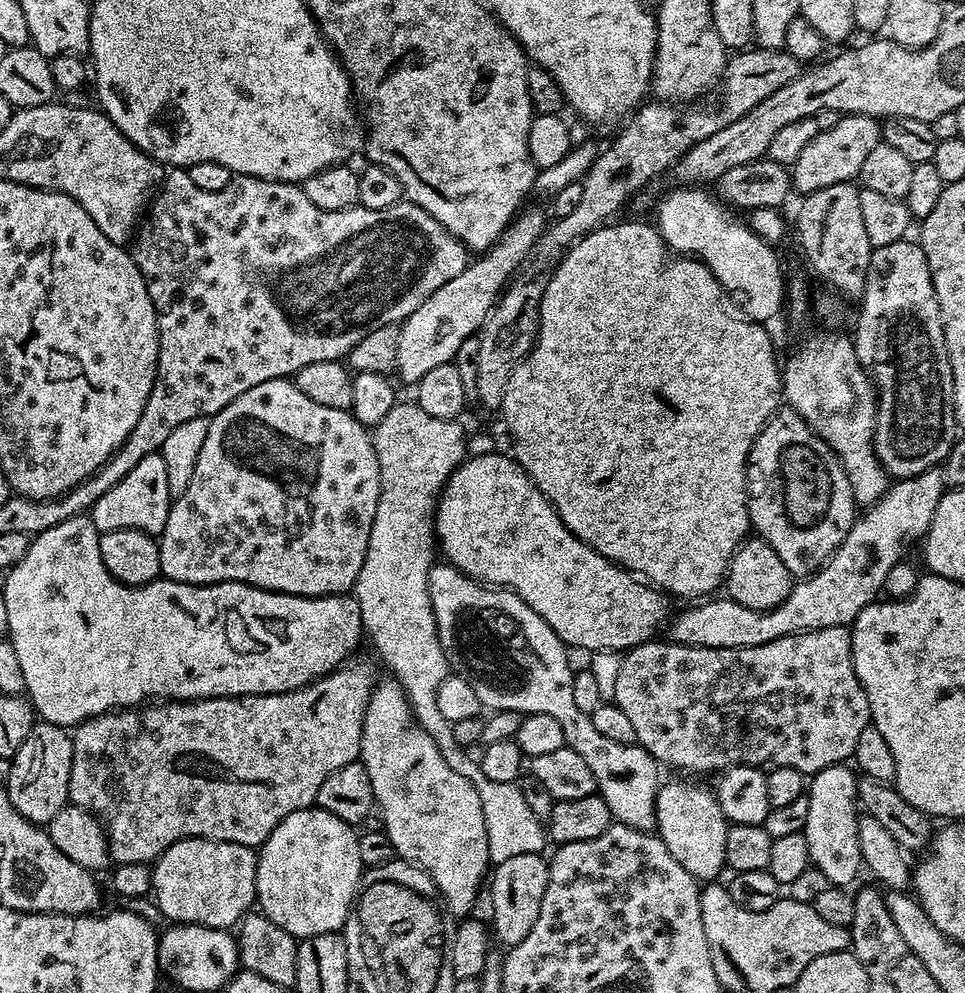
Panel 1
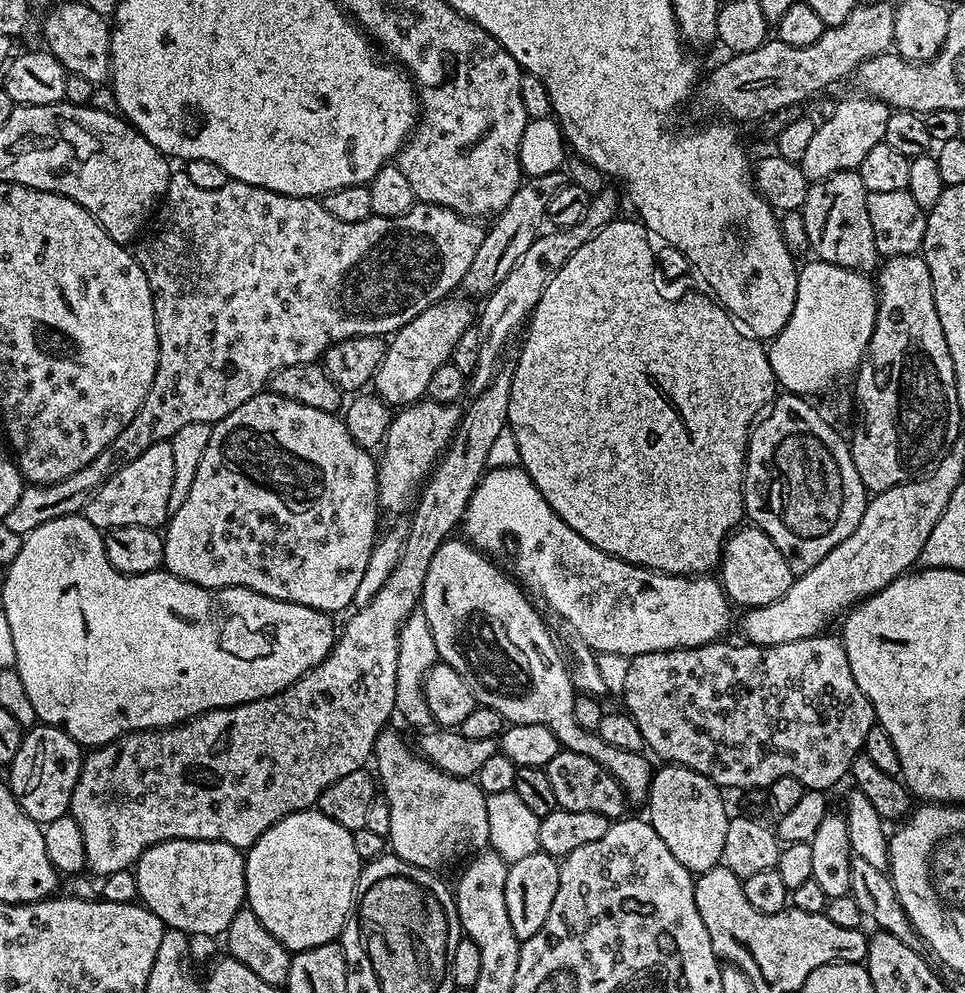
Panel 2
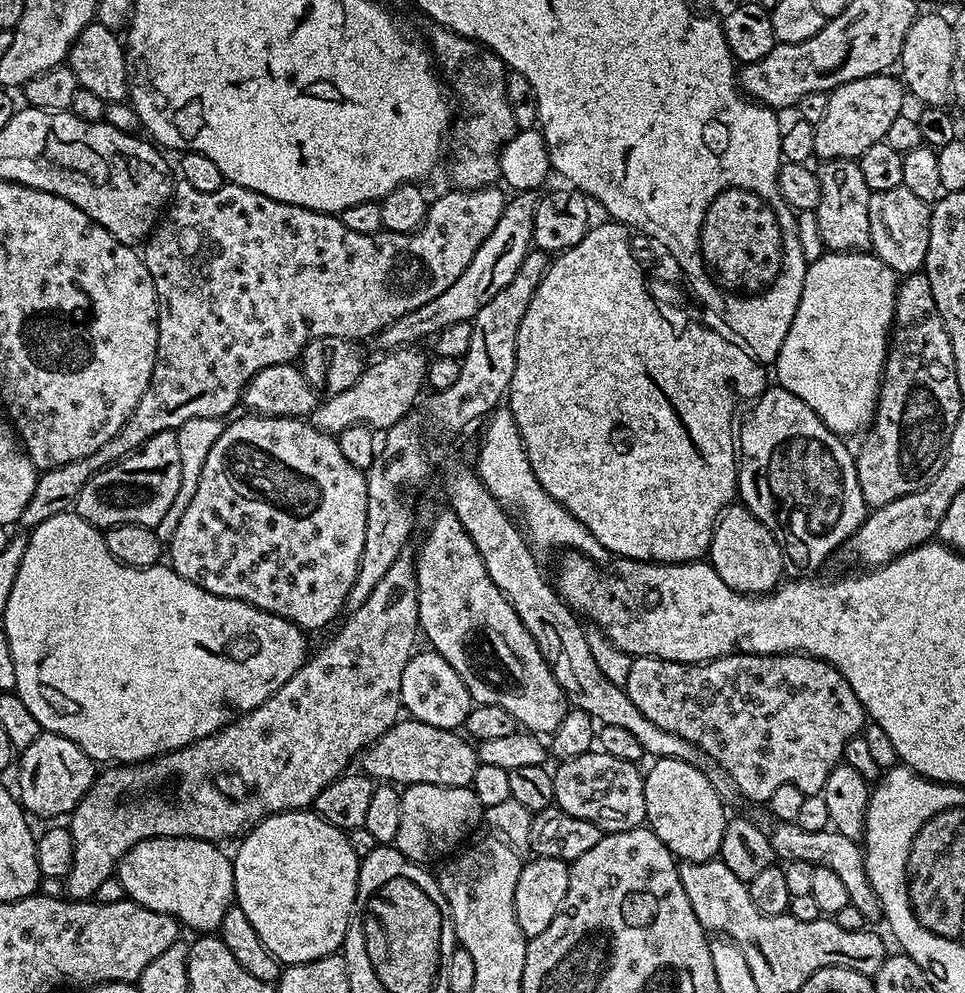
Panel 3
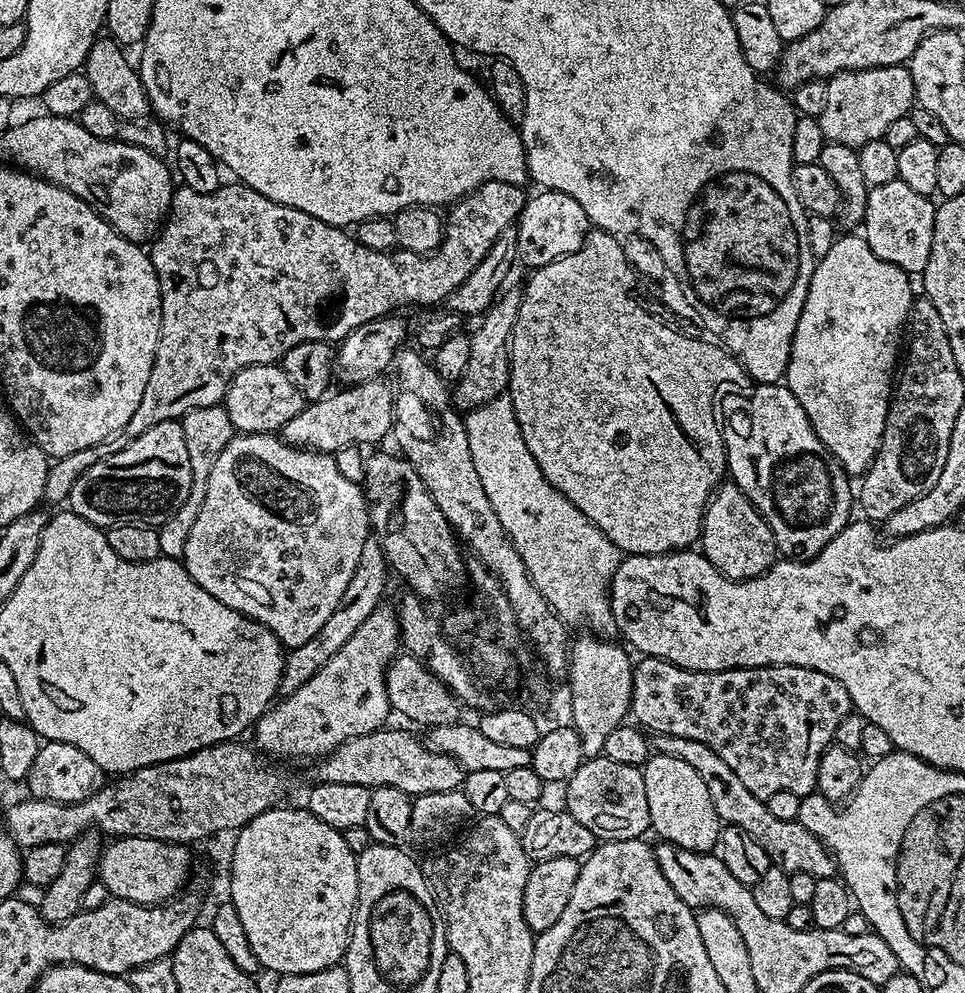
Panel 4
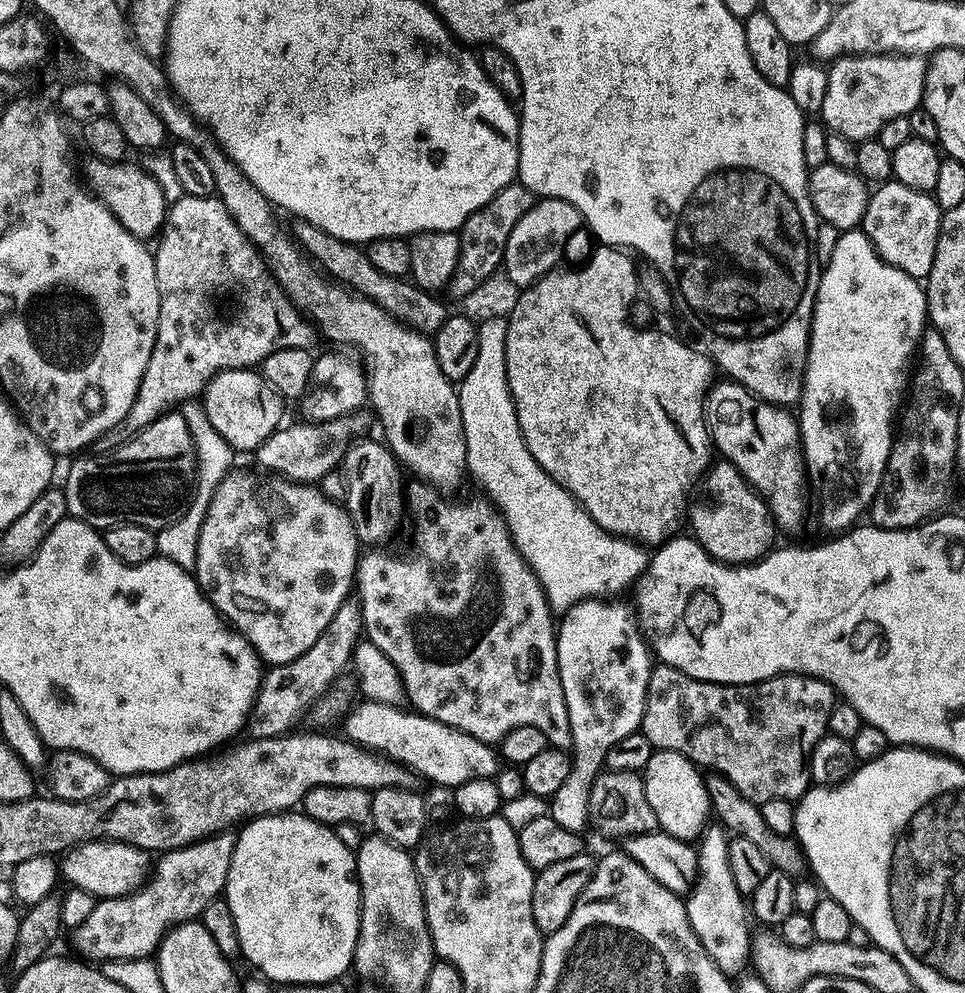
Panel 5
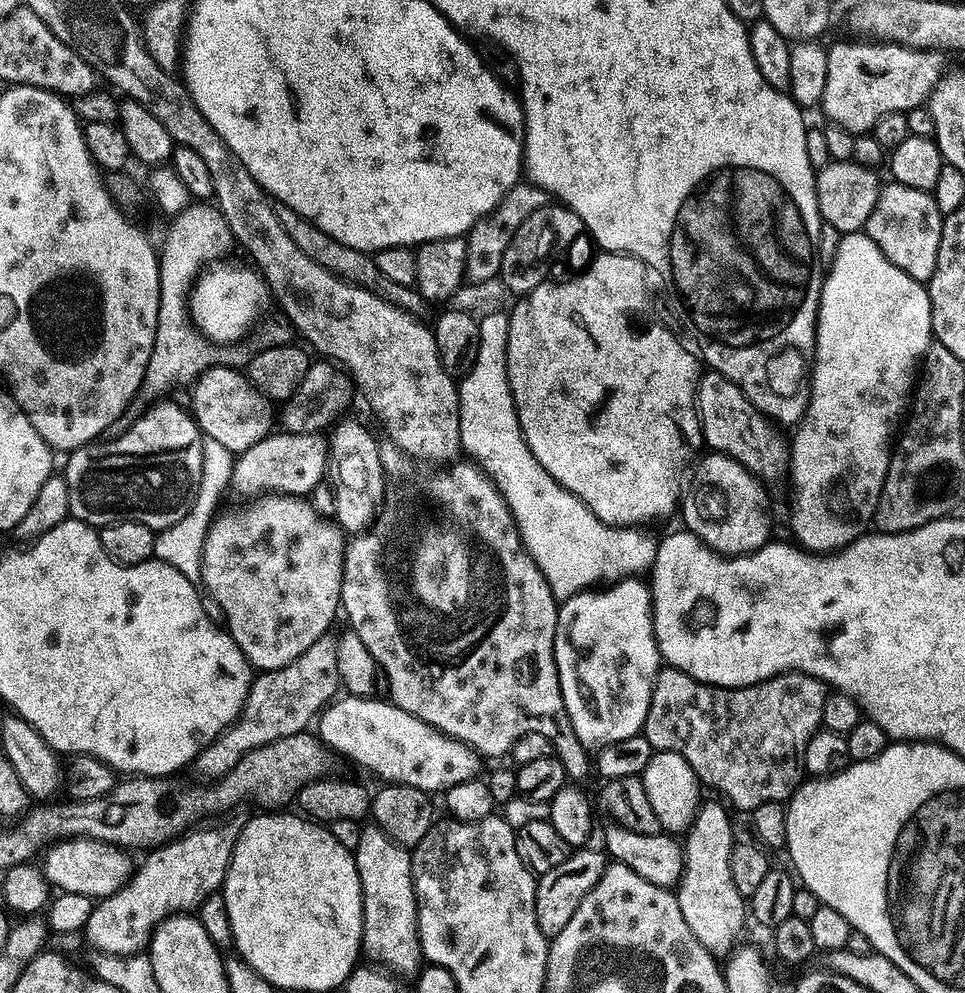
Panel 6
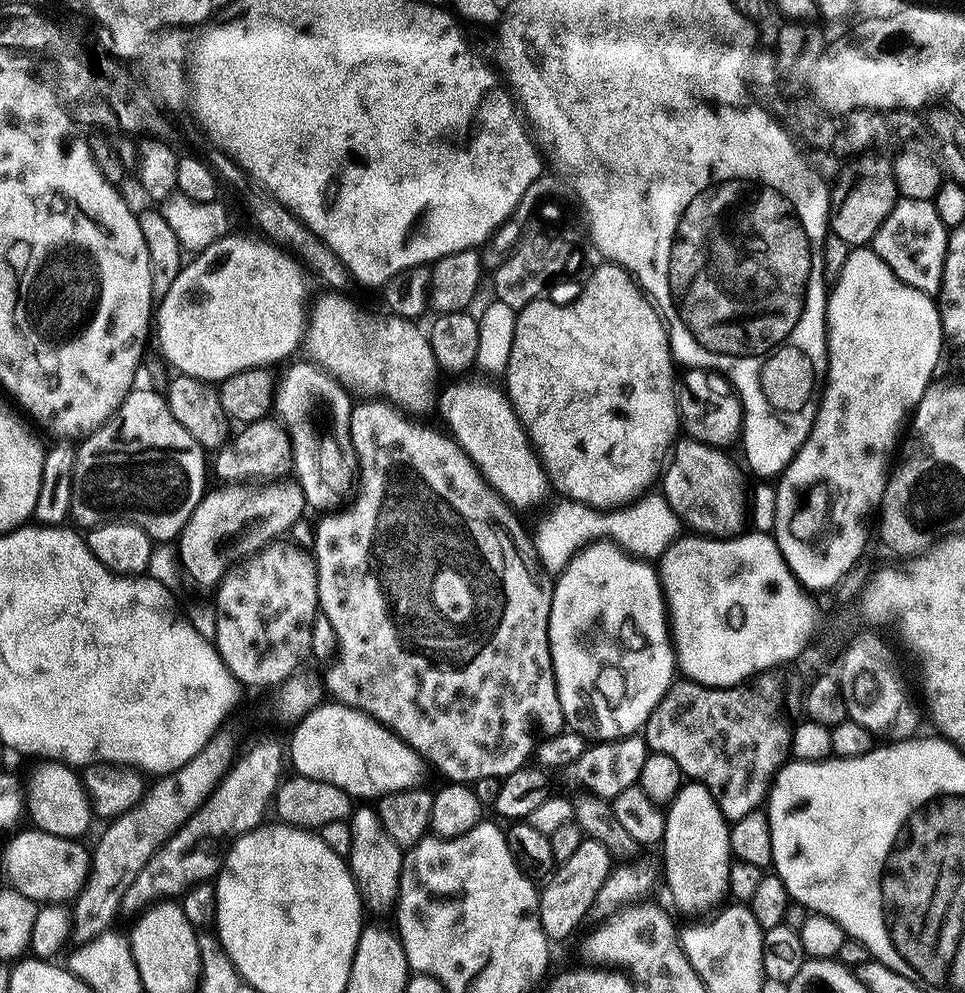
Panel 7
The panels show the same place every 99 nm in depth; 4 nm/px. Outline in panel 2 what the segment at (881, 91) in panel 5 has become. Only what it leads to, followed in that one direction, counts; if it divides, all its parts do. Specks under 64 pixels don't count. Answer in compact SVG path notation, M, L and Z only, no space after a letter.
M859 98L840 100L833 116L816 130L814 138L806 146L806 154L798 161L809 182L824 180L835 172L850 172L859 169L862 158L874 146L884 143L886 122L890 111L881 100Z

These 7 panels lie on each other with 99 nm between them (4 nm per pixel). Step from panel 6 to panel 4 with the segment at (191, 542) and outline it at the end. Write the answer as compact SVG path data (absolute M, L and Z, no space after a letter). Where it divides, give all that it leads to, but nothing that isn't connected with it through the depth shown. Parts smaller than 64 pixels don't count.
M220 404L206 406L198 410L190 410L182 418L186 434L186 451L190 453L190 494L186 494L186 502L178 506L175 514L158 529L158 546L164 558L183 557L186 550L186 538L190 534L190 526L194 526L194 518L198 518L198 510L202 510L202 498L206 498L206 482L210 482L210 470L214 470L214 462L218 462L218 454L232 441L234 429L230 416Z

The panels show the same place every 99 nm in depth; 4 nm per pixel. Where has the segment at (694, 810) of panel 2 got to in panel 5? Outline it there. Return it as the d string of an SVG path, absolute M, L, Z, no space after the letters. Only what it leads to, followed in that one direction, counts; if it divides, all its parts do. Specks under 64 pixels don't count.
M653 751L642 775L646 802L650 802L650 810L654 810L659 831L689 842L699 841L704 835L710 824L708 821L708 816L710 820L708 803L710 788L706 780L700 777L700 772L701 769L680 752Z

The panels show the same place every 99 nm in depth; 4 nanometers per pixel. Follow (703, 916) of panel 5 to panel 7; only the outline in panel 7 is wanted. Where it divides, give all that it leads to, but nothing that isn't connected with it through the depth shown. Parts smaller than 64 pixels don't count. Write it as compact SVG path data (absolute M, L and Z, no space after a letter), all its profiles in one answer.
M695 782L681 783L680 790L671 804L667 805L664 818L664 880L668 883L668 892L672 900L684 912L704 912L712 908L723 896L729 895L728 875L734 863L730 846L730 824L724 819L722 810L716 805L715 798L705 784Z

